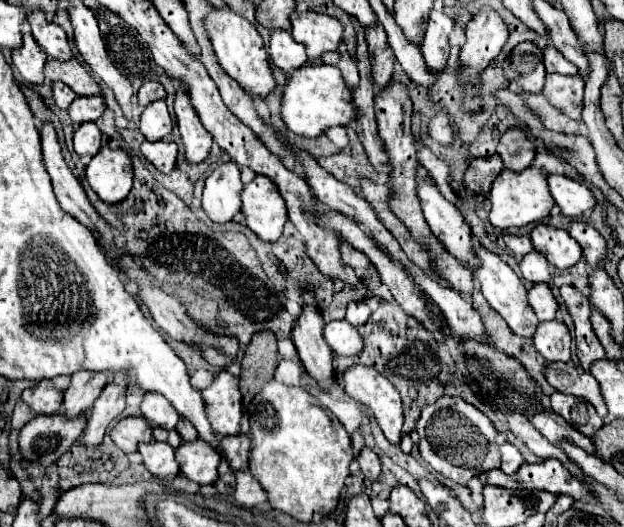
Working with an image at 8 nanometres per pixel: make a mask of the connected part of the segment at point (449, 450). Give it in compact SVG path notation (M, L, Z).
M440 398L428 408L424 408L416 432L420 436L418 448L422 458L442 476L466 484L472 476L480 476L480 472L500 468L500 452L498 452L498 430L494 424L472 404L460 398Z

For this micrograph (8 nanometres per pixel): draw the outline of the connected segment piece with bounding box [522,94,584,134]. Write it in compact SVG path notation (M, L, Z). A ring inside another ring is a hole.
M522 94L522 98L526 100L526 104L544 120L544 126L556 132L568 132L568 134L584 134L584 126L580 120L568 120L568 116L564 116L562 112L556 112L556 108L552 108L552 104L548 104L548 100L544 100L542 94Z

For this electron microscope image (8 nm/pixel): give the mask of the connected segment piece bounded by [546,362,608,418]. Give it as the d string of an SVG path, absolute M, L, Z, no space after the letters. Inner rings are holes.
M556 362L556 364L548 364L548 370L546 370L546 378L548 382L564 392L564 394L574 394L578 398L584 398L588 400L590 404L594 404L594 408L598 410L598 416L600 418L606 418L608 410L606 410L606 404L604 404L604 398L600 394L600 388L598 388L598 382L592 374L584 372L582 368L578 370L576 366L572 364L564 364L564 362Z

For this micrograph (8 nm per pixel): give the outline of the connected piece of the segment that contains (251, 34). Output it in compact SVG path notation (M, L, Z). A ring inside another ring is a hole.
M214 8L214 12L210 12L206 16L206 30L210 34L218 62L230 78L234 78L246 92L250 92L250 96L266 98L268 94L274 92L276 80L274 80L270 62L268 62L268 54L264 50L264 40L258 34L258 30L244 16L232 12L232 10Z

